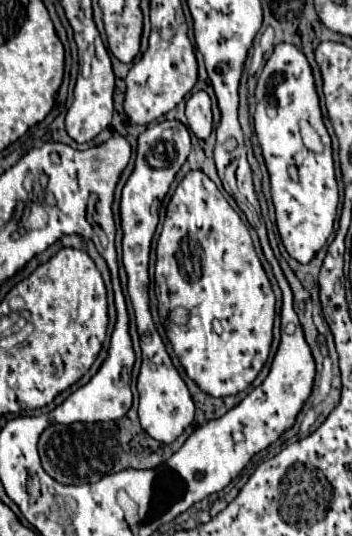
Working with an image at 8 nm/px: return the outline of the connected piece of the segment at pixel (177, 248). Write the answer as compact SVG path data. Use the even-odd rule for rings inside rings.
M203 171L187 173L187 177L179 183L175 195L171 197L163 231L157 241L157 261L161 263L163 277L169 285L171 309L183 307L185 311L189 311L185 325L169 321L165 327L167 339L171 341L171 347L179 357L181 365L185 367L187 375L199 385L201 391L213 397L227 397L245 391L267 363L271 351L275 293L253 249L247 225L241 221L235 209L227 203L215 183ZM213 319L221 321L221 335L213 331Z

